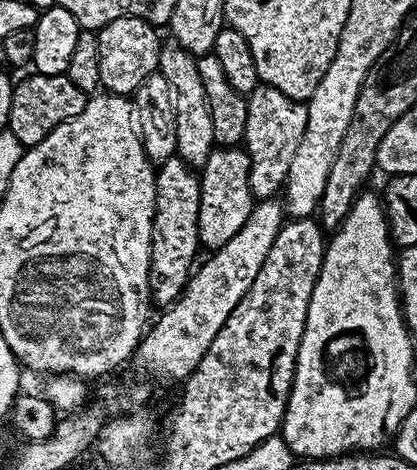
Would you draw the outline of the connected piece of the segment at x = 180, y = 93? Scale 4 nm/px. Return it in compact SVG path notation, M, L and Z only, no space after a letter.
M172 43L167 44L160 50L157 70L171 87L170 93L175 107L175 130L177 132L176 154L188 166L201 169L208 162L216 141L202 79L199 78L198 74L196 57L180 46Z

